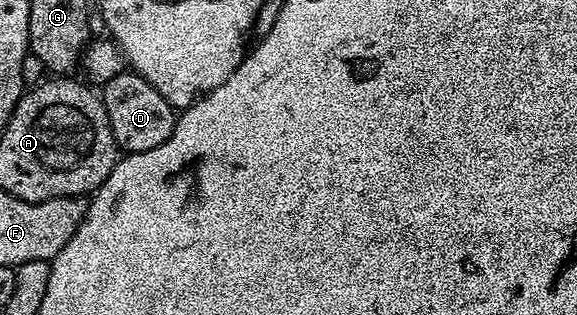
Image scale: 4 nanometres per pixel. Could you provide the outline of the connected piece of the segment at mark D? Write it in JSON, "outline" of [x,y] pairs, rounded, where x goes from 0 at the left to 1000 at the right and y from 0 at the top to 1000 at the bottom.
{"outline":[[[213,219],[211,232],[194,241],[194,254],[175,263],[173,308],[206,479],[218,489],[263,483],[263,470],[284,457],[291,432],[298,432],[305,384],[303,340],[295,337],[291,317],[284,317],[284,305],[277,305],[256,254],[250,254],[250,241],[231,222]]]}

